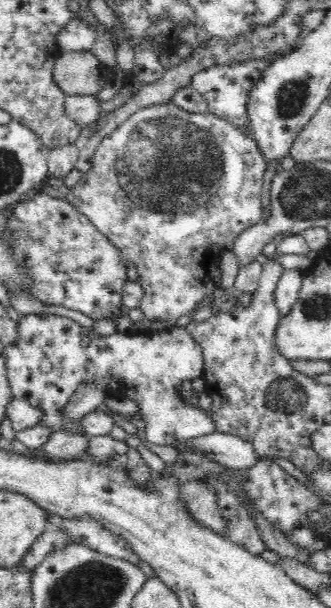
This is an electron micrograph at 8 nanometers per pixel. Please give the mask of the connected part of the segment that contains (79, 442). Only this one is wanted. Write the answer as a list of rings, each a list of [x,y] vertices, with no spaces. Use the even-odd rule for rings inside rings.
[[[64,430],[51,433],[48,439],[40,446],[38,452],[53,460],[73,460],[88,452],[89,437],[79,434],[69,434]]]

